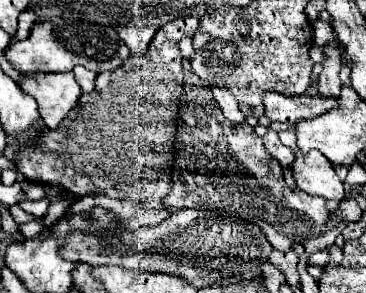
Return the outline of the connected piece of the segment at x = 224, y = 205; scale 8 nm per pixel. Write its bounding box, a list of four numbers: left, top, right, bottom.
[164,69,332,251]

